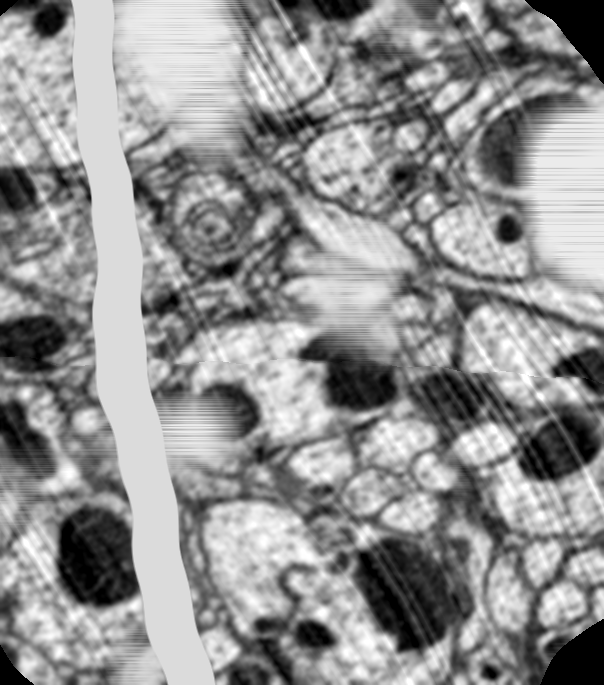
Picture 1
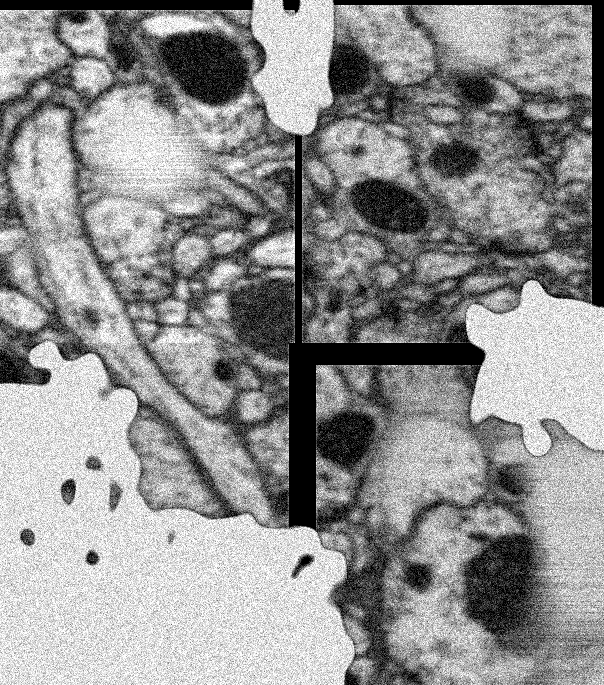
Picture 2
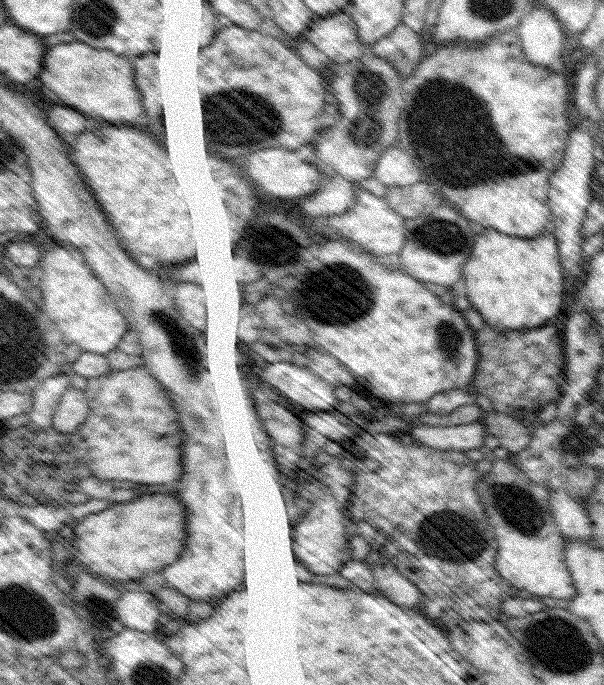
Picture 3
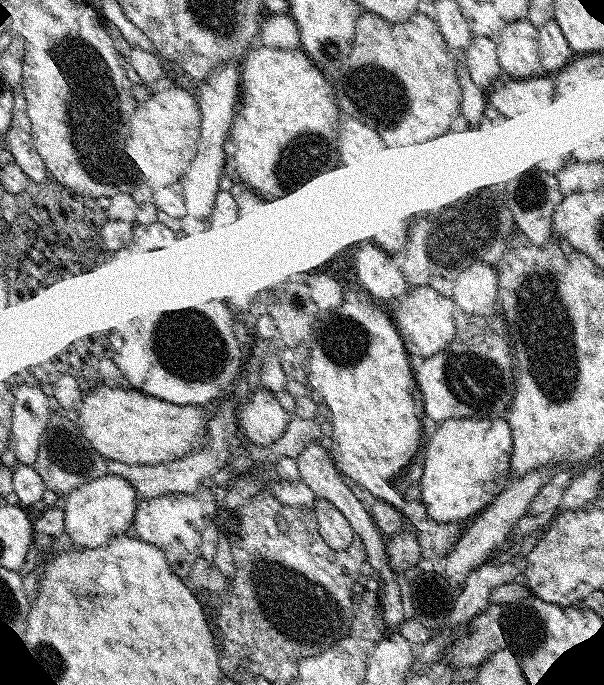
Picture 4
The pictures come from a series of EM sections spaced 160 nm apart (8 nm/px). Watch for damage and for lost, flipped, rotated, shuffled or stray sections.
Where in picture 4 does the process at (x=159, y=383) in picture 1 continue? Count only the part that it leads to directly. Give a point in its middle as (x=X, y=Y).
(x=336, y=532)

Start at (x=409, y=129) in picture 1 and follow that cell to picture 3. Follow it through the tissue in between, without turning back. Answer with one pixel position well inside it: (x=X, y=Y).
(x=72, y=409)

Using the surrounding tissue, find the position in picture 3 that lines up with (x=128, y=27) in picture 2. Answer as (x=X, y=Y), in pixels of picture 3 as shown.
(x=95, y=654)

